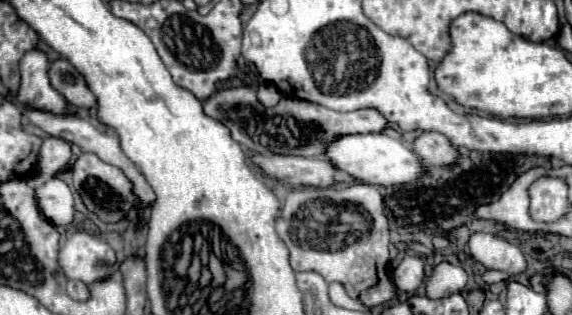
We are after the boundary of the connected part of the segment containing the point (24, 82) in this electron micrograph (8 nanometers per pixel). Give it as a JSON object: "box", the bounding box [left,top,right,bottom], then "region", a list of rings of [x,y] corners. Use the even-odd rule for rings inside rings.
{"box":[17,48,71,114],"region":[[[35,48],[25,52],[19,62],[19,70],[21,70],[21,88],[17,102],[29,108],[49,110],[55,114],[71,112],[67,108],[65,98],[61,98],[61,94],[57,94],[57,90],[53,90],[53,86],[49,84],[49,76],[47,76],[49,62],[43,50]]]}

